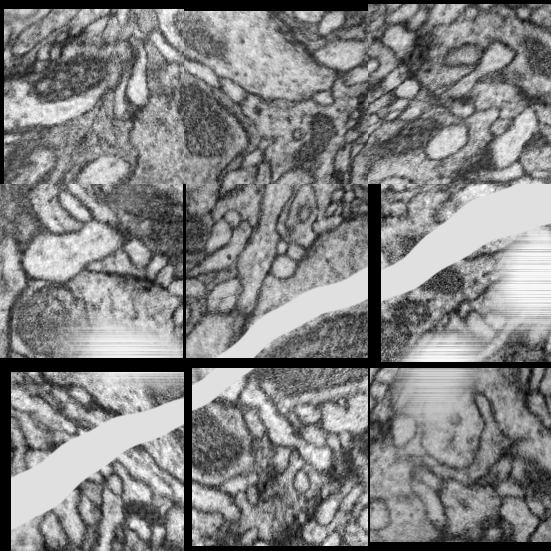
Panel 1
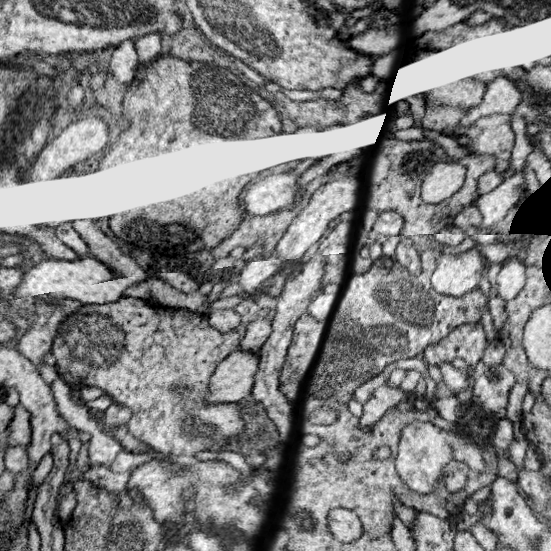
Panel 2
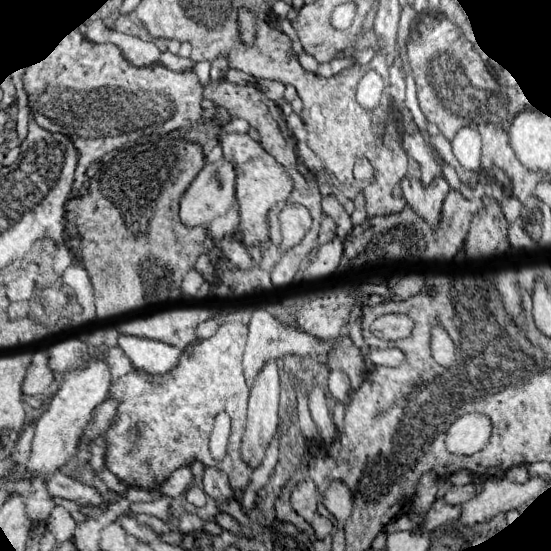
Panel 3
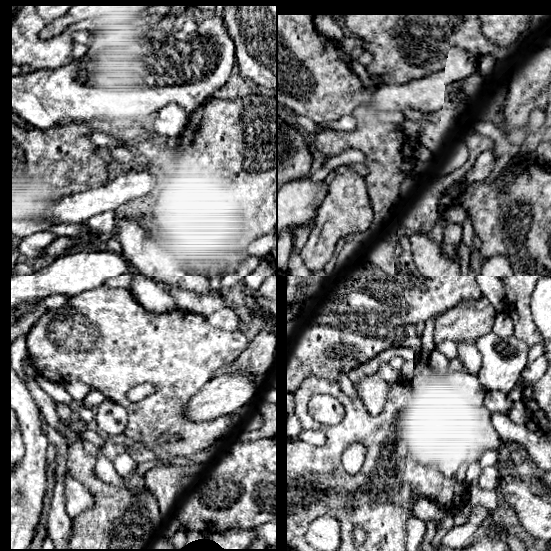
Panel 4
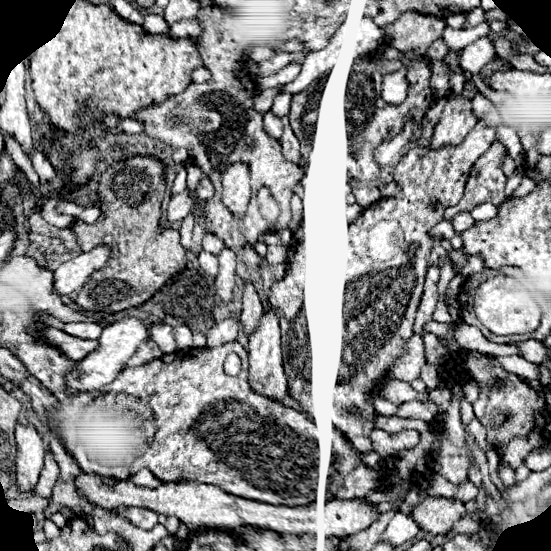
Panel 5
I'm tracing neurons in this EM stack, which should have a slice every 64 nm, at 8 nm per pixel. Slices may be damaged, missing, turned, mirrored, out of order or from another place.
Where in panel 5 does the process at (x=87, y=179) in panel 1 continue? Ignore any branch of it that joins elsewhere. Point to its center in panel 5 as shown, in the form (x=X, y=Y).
(x=72, y=274)

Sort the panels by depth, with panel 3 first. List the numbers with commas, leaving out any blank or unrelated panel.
3, 4, 2, 1, 5

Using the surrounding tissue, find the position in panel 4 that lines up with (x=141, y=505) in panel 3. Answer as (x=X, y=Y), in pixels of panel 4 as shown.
(x=35, y=389)

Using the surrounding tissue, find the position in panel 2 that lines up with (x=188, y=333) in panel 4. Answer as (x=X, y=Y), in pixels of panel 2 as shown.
(x=189, y=334)

